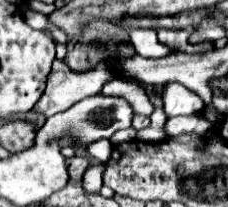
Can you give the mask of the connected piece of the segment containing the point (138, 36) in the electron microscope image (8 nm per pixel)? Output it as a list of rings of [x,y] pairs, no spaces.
[[[117,19],[107,21],[107,23],[113,23],[115,27],[125,29],[127,35],[129,35],[129,39],[131,39],[131,43],[133,43],[133,47],[135,47],[135,51],[139,55],[143,55],[143,57],[163,57],[163,55],[171,53],[171,49],[167,45],[163,45],[163,43],[157,41],[157,33],[153,29],[131,27],[131,25],[127,25],[123,21],[117,21]]]

